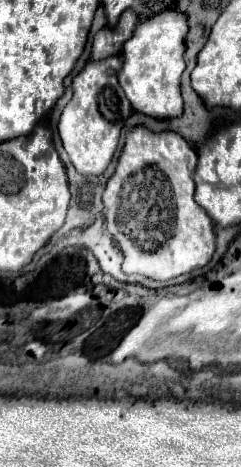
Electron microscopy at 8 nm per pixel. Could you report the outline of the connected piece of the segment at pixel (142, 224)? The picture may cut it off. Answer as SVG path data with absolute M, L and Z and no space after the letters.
M146 126L126 132L116 172L104 190L108 230L124 254L126 274L172 280L212 258L216 236L212 220L194 202L194 168L196 152L180 134L152 132Z

